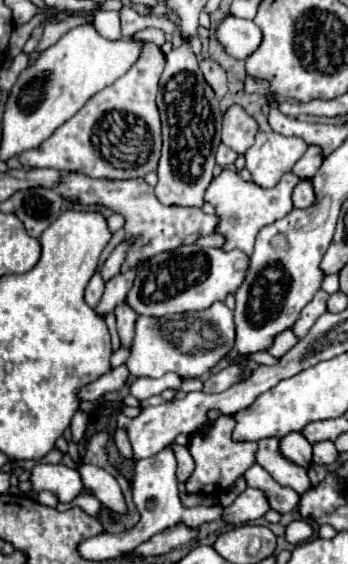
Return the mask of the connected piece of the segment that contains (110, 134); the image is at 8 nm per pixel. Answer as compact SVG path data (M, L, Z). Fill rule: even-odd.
M146 43L138 63L134 63L126 75L122 75L110 87L90 97L86 105L72 119L60 125L42 145L24 151L20 155L20 163L30 169L54 167L60 171L74 171L84 173L88 177L106 177L106 179L134 179L154 171L162 147L160 115L154 101L162 69L164 69L164 53L154 43ZM110 111L124 111L142 119L146 123L148 137L138 137L136 133L122 129L118 125L100 123L104 113Z

